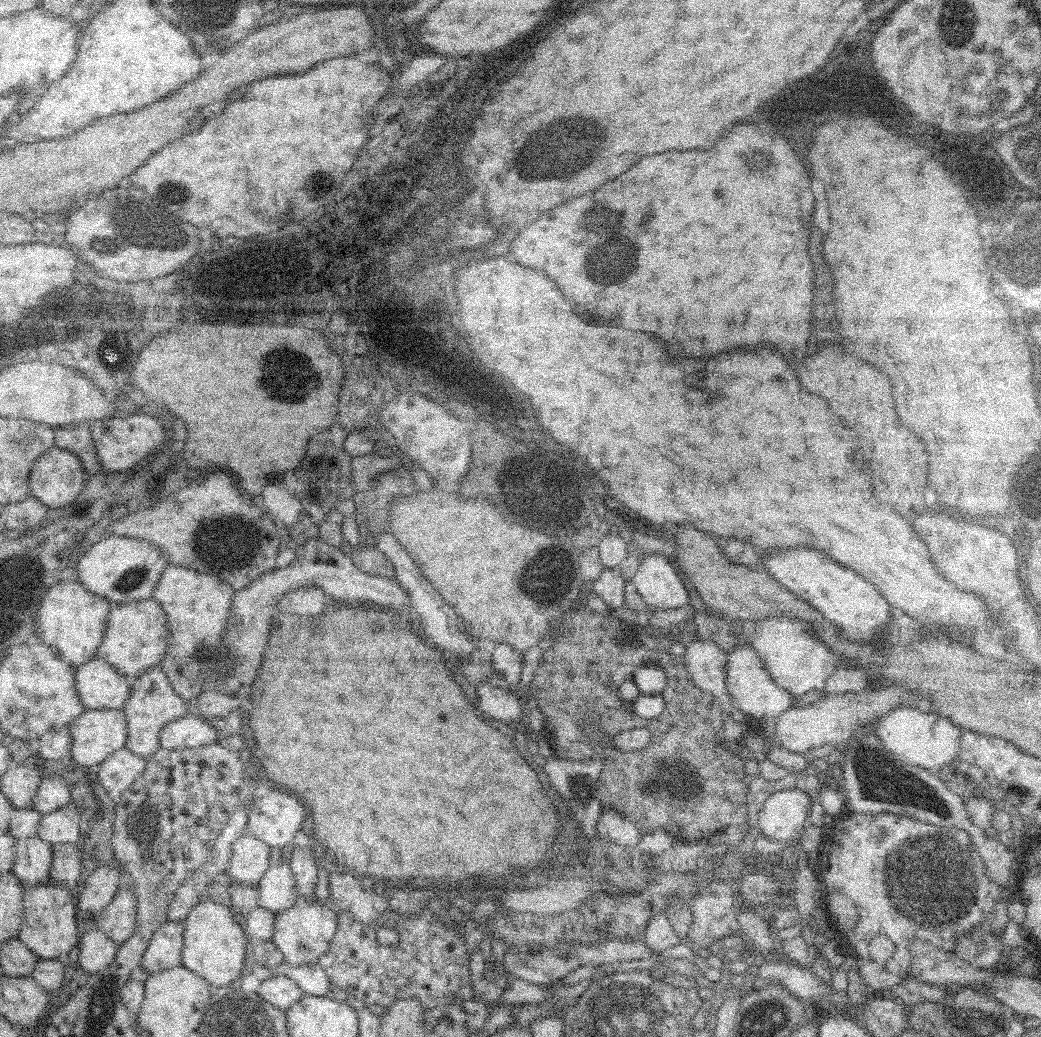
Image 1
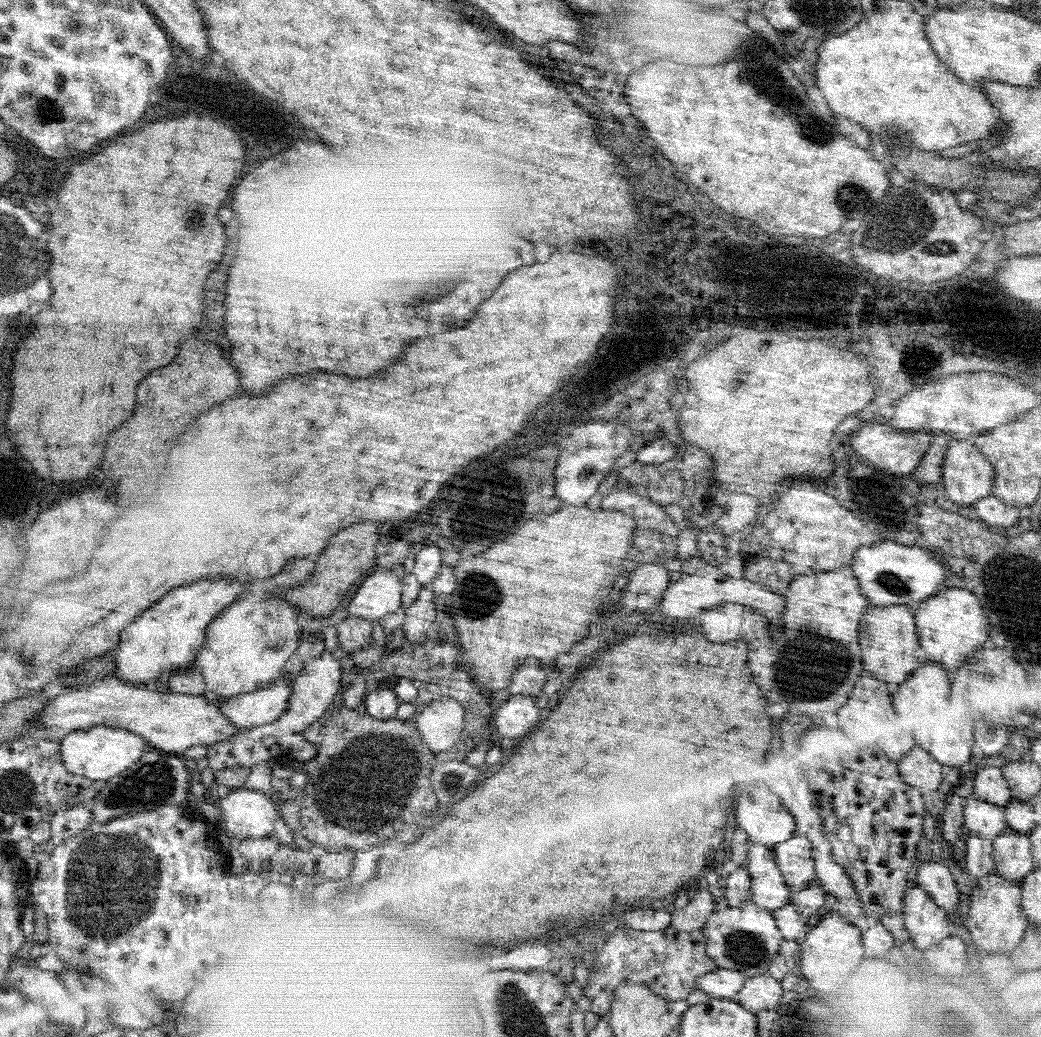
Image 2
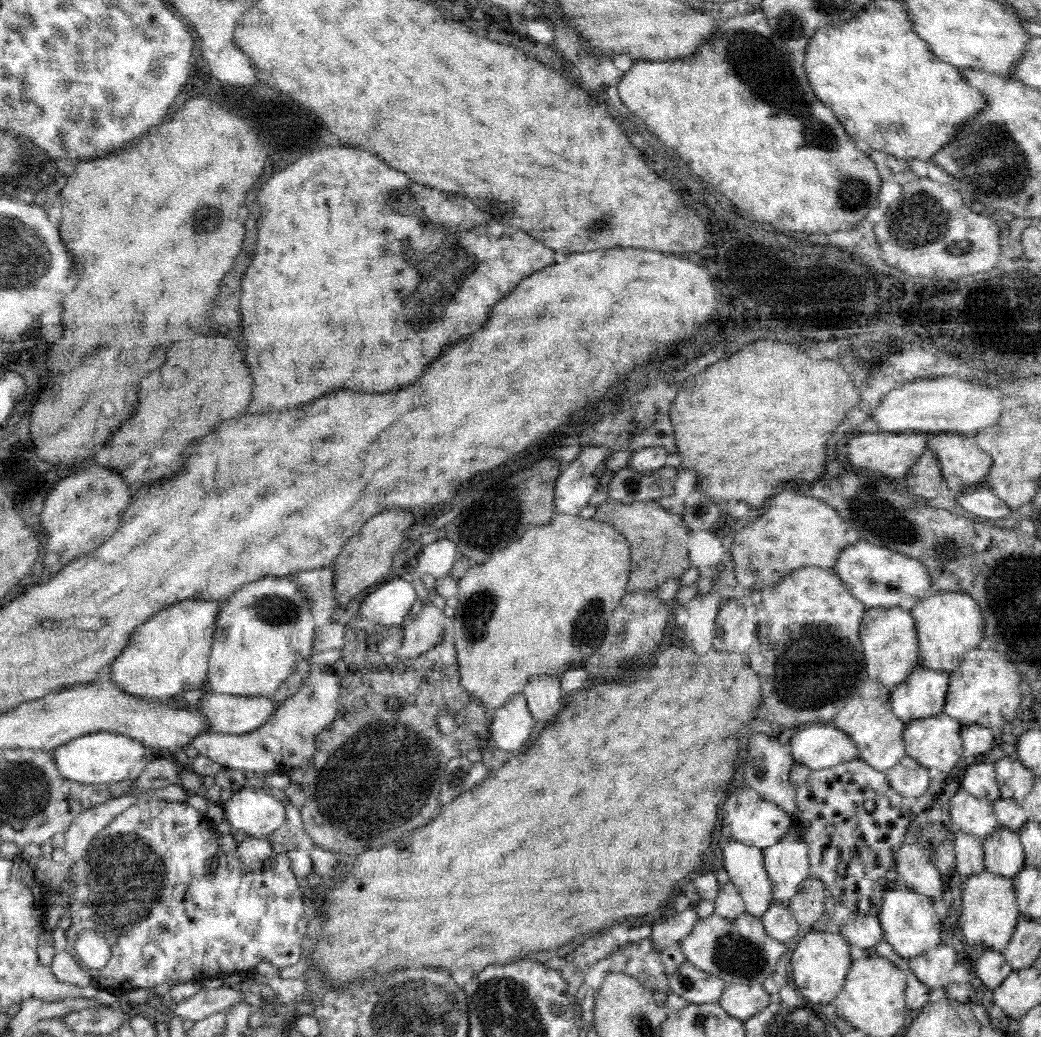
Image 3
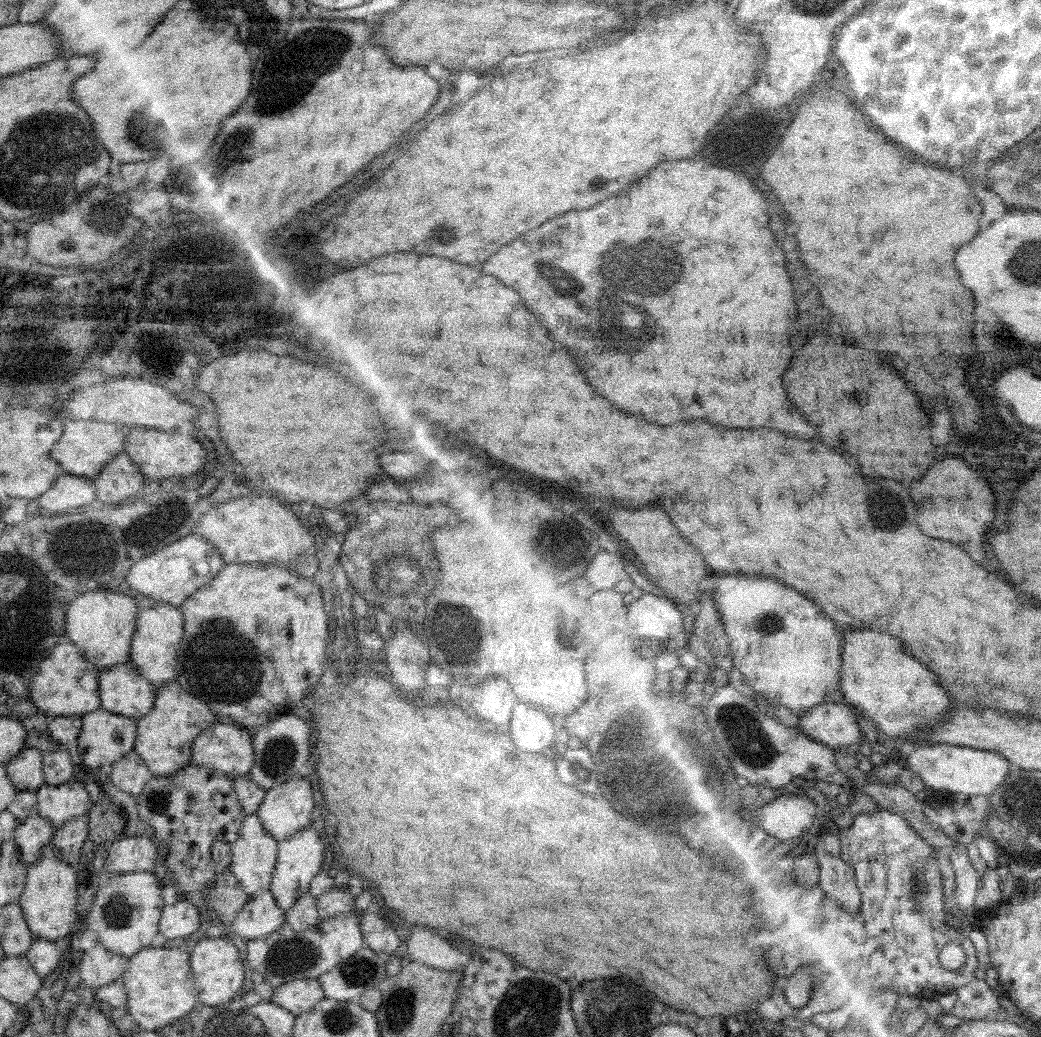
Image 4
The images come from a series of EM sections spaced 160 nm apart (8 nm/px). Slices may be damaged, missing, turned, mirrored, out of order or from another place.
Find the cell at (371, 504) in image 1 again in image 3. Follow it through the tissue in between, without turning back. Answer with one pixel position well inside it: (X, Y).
(659, 541)

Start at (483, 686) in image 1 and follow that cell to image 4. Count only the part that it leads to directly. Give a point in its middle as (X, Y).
(532, 731)

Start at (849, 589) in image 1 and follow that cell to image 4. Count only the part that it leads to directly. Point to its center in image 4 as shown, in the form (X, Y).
(900, 696)

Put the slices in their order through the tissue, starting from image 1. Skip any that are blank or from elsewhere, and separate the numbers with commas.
1, 2, 3, 4

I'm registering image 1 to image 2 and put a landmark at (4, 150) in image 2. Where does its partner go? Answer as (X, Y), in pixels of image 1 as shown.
(1029, 148)

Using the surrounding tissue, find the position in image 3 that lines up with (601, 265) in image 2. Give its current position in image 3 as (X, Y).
(608, 263)

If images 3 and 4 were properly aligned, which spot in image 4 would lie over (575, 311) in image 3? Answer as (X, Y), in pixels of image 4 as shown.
(471, 318)

